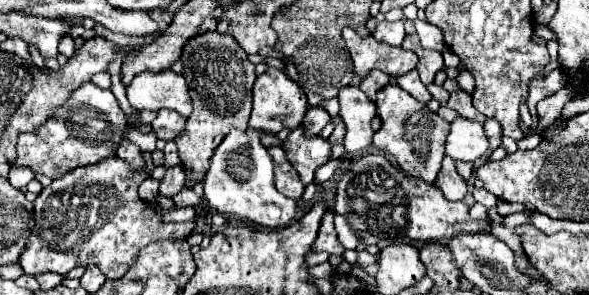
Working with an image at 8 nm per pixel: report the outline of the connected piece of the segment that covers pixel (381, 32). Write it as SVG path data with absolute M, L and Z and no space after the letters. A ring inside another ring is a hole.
M382 20L378 22L376 30L372 32L372 36L378 40L378 42L386 42L390 46L400 46L402 40L404 40L404 22L388 22L388 20Z

